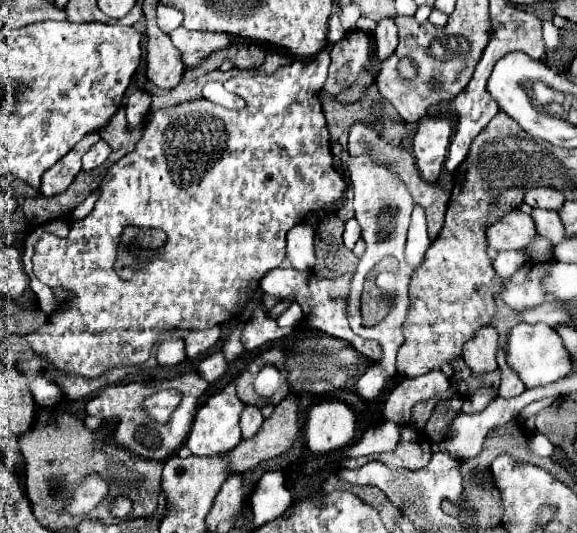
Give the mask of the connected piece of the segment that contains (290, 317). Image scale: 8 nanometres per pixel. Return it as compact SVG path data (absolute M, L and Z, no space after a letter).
M295 301L295 303L291 303L291 307L289 307L283 315L279 315L277 323L281 323L281 327L295 327L301 319L303 319L303 309L301 309L301 305Z

